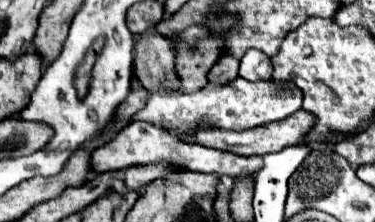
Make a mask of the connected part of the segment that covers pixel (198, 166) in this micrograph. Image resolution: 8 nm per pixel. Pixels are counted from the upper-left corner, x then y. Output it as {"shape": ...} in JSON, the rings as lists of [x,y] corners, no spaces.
{"shape":[[[135,121],[129,123],[125,129],[121,129],[111,141],[103,143],[91,153],[91,169],[95,173],[105,173],[105,171],[117,171],[125,169],[131,165],[143,165],[143,163],[155,163],[169,159],[177,165],[183,165],[189,171],[199,171],[199,173],[217,173],[217,175],[229,175],[229,177],[241,177],[241,175],[253,175],[261,171],[261,161],[263,157],[239,157],[233,153],[217,151],[217,149],[207,149],[201,145],[189,145],[179,139],[179,135],[157,127],[153,123],[145,121]]]}

